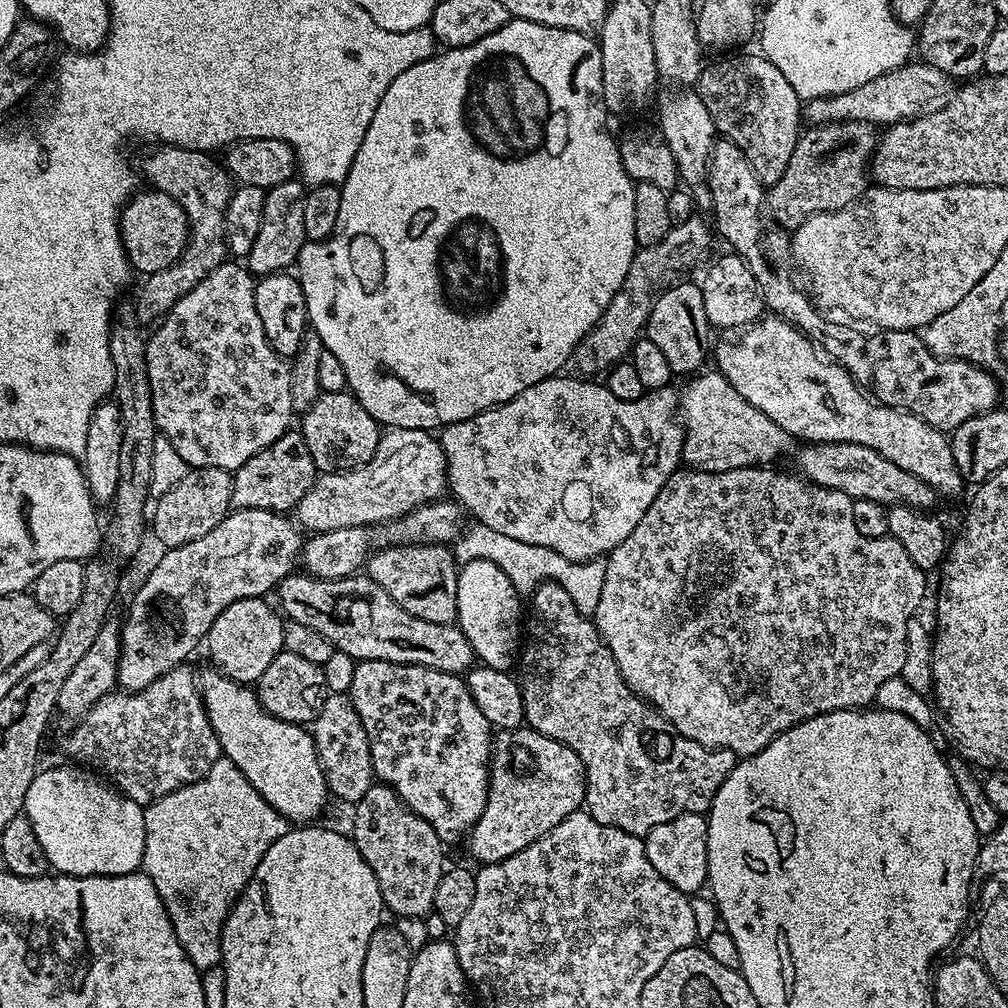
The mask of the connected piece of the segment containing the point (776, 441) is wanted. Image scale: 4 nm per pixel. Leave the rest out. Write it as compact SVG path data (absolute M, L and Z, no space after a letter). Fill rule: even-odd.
M708 371L693 375L678 396L678 416L684 430L683 463L697 472L771 465L771 460L782 455L790 443L788 433L766 418L762 410L750 406L720 371Z

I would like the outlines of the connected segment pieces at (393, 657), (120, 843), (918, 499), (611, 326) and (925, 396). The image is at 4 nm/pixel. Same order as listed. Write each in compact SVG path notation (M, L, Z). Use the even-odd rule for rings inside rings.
M293 574L274 589L280 599L278 608L288 620L302 622L318 630L338 652L361 660L385 660L399 664L417 664L439 672L464 674L473 667L474 653L470 642L455 623L439 624L406 614L382 586L364 574L344 576L338 580L316 580L307 574Z
M80 766L72 767L76 768L48 768L45 772L44 769L37 771L36 776L30 782L30 790L26 790L23 815L28 817L28 822L34 832L34 838L42 846L47 867L66 876L121 876L122 874L130 874L131 872L137 871L143 865L144 847L146 846L144 808L139 804L135 804L123 792L117 790L115 787L109 786L103 779L97 778L91 771L85 770Z
M809 443L801 448L804 449L796 456L795 471L819 488L833 488L845 492L853 500L869 500L885 506L904 504L908 508L932 510L938 503L936 489L866 446Z
M694 214L686 222L673 224L672 230L666 234L666 238L662 238L662 242L637 251L630 262L630 270L626 270L626 278L622 278L622 286L618 286L618 294L614 294L610 306L606 306L602 318L586 337L586 348L588 344L601 370L621 363L631 353L632 347L647 329L650 310L656 297L665 286L671 285L679 277L676 276L679 272L694 267L699 262L700 255L707 250L708 243L714 236L710 231L709 221L704 221L700 216L703 215Z
M840 322L842 342L848 342L848 365L841 362L840 367L845 368L861 389L871 393L879 403L886 404L889 408L902 408L906 412L913 412L918 418L922 418L945 434L951 434L955 428L962 426L962 422L981 416L983 412L991 412L997 407L996 399L1001 399L1002 396L1000 386L986 369L965 360L941 360L912 330L903 332L886 328L868 330L868 333L864 333L863 330L865 331L863 327Z

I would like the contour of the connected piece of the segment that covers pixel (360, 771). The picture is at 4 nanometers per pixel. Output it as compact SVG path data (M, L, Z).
M343 692L329 694L322 702L318 718L312 721L310 731L329 793L335 799L337 796L338 799L345 800L348 806L355 806L362 794L366 794L366 790L372 788L374 773L370 758L370 742L366 738L362 718L358 718L358 710L354 710L352 697Z

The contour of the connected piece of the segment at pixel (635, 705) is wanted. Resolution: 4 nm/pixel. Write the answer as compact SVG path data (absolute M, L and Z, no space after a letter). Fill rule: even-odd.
M542 583L530 599L532 609L526 612L526 635L518 656L524 719L527 727L570 746L582 758L588 815L606 826L643 838L654 826L662 826L662 822L670 822L687 812L707 813L722 782L736 769L736 753L725 748L703 748L698 742L669 730L664 717L624 681L595 623L573 606L570 594L562 586Z

